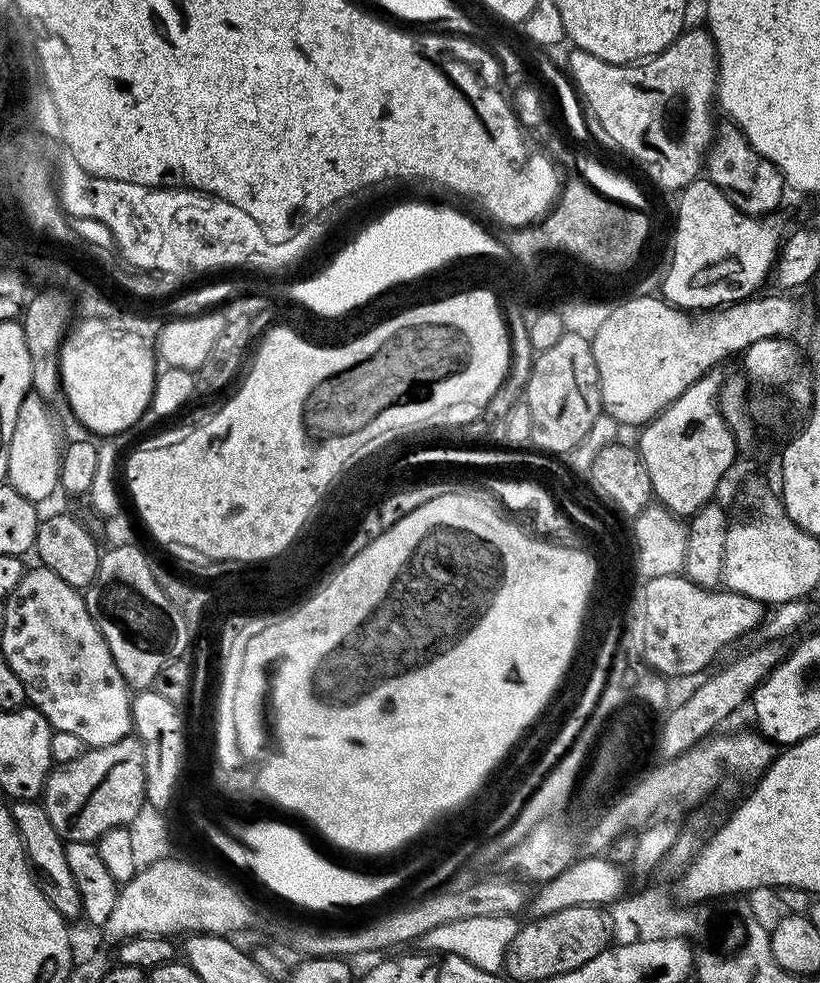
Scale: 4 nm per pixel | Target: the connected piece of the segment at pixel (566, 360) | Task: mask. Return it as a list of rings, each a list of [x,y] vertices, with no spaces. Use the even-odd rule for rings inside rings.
[[[565,332],[554,346],[543,349],[528,372],[526,401],[532,419],[531,443],[549,454],[568,454],[579,446],[602,412],[598,368],[591,352],[591,339]]]

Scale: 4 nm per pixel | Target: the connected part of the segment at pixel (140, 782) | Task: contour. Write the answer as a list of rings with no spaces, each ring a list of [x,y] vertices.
[[[128,735],[110,746],[88,748],[74,762],[56,764],[44,783],[42,803],[65,842],[95,842],[106,830],[131,825],[146,803],[143,744]]]

